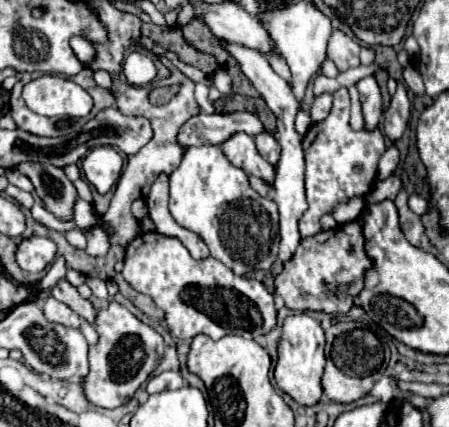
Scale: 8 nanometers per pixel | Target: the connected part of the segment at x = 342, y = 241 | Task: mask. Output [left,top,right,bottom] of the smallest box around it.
[274,222,370,314]

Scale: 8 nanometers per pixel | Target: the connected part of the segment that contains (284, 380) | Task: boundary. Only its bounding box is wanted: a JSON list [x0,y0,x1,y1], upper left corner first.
[274,314,326,406]

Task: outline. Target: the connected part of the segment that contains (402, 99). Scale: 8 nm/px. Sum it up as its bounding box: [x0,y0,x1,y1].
[384,80,410,140]

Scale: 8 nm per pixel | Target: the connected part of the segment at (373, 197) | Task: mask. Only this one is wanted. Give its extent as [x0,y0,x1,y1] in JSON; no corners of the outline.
[366,176,402,202]

